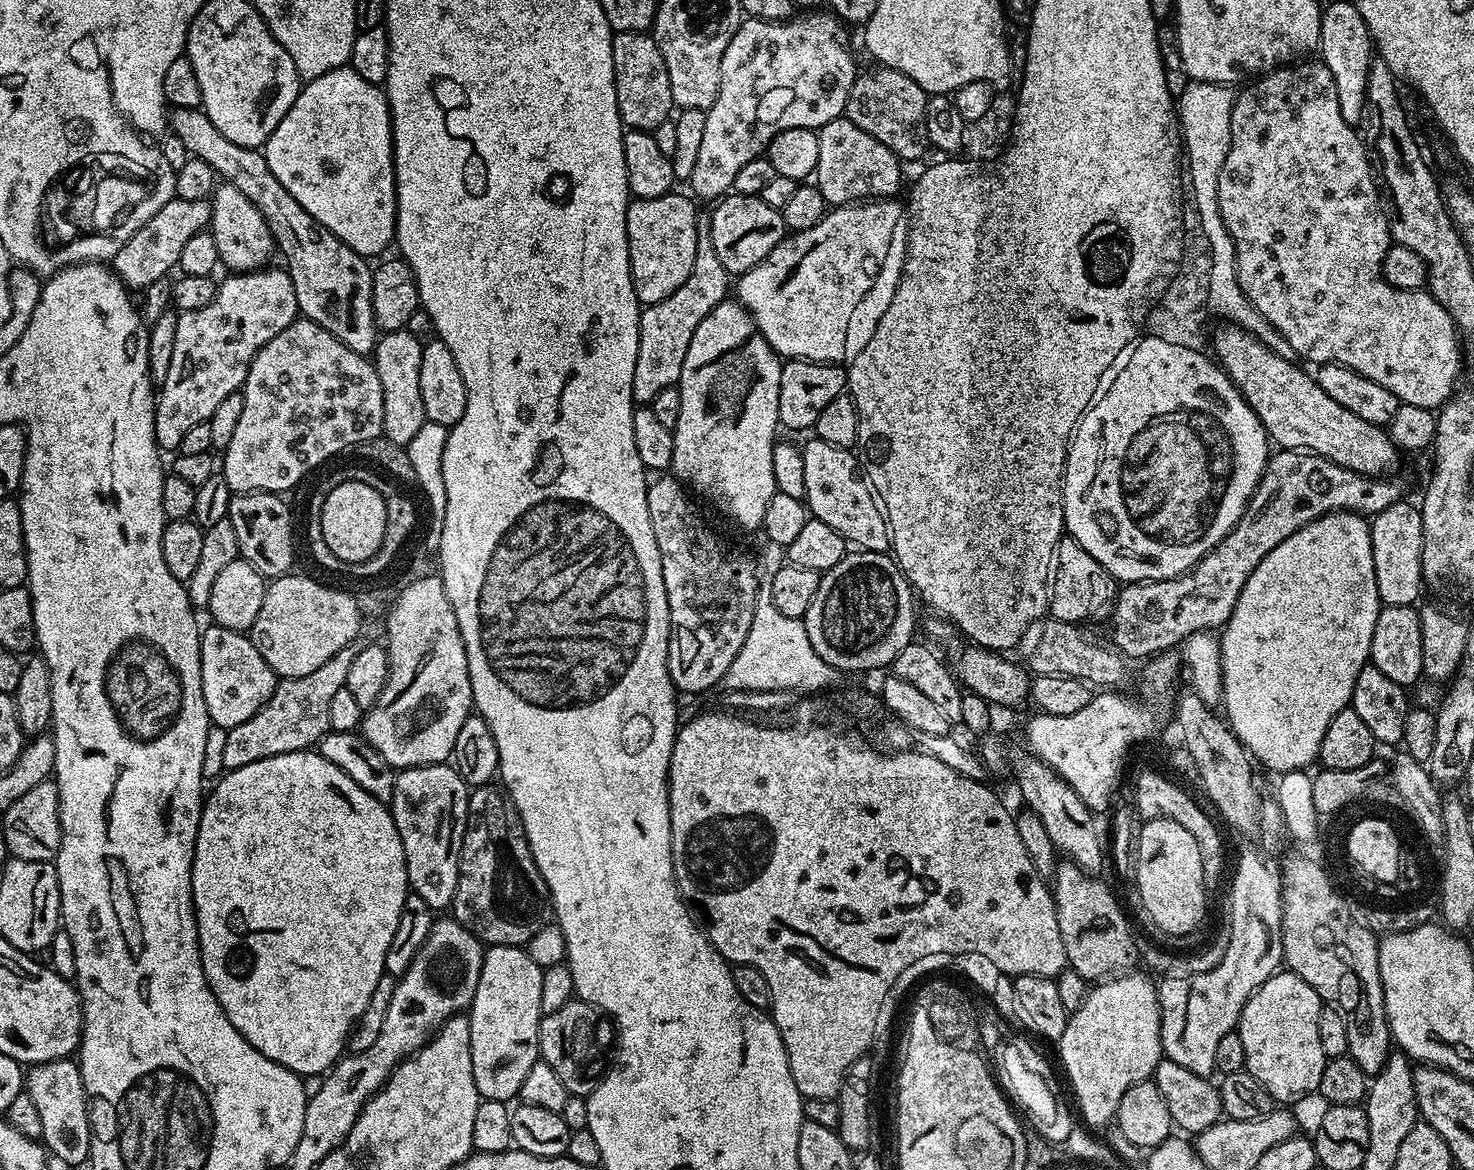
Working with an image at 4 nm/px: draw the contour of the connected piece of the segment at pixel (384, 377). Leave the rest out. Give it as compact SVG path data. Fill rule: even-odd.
M406 330L383 333L374 349L374 363L378 382L382 382L382 422L385 440L406 446L425 424L422 390L418 386L418 374L422 366L424 344Z

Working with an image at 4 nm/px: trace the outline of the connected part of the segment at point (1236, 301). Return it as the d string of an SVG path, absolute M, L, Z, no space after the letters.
M1194 80L1188 83L1186 90L1178 97L1178 110L1188 110L1194 108L1190 112L1200 112L1202 120L1204 120L1204 130L1210 130L1210 162L1208 168L1204 164L1194 162L1193 179L1196 183L1196 193L1201 199L1200 212L1204 215L1205 227L1208 230L1209 237L1212 239L1213 253L1215 255L1212 263L1212 294L1211 305L1213 315L1220 315L1225 321L1234 323L1248 331L1259 335L1267 336L1266 343L1273 351L1279 351L1280 356L1291 359L1295 352L1293 347L1281 336L1274 333L1273 327L1270 326L1262 314L1258 313L1257 308L1246 298L1245 292L1238 282L1238 274L1236 273L1236 251L1234 250L1234 241L1230 238L1230 234L1226 230L1226 222L1222 222L1222 214L1218 206L1218 174L1222 174L1222 162L1226 162L1226 154L1230 154L1230 146L1232 145L1232 127L1230 126L1230 118L1232 117L1232 102L1234 92L1229 85L1211 84L1210 82L1202 82Z

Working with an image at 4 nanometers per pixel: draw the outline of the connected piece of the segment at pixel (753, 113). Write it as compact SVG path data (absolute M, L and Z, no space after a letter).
M824 10L809 11L807 16L808 20L792 18L787 22L748 18L741 23L734 38L730 38L730 46L726 46L720 59L718 98L714 98L714 106L706 110L706 130L690 181L693 197L701 196L704 200L712 201L723 197L731 189L738 170L742 170L746 162L754 162L754 158L765 155L769 142L782 134L782 130L819 130L826 126L826 122L845 115L850 88L858 75L856 60L848 49L845 25Z

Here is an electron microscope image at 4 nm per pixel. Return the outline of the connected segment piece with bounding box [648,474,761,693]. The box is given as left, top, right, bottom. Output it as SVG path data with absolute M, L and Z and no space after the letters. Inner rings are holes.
M671 474L653 479L648 486L650 526L662 558L670 610L668 673L681 693L704 692L723 681L730 662L734 662L742 642L746 642L746 634L750 634L756 589L761 587L753 557L751 560L727 548L712 528L704 528L696 536L700 520L687 495L685 485Z

